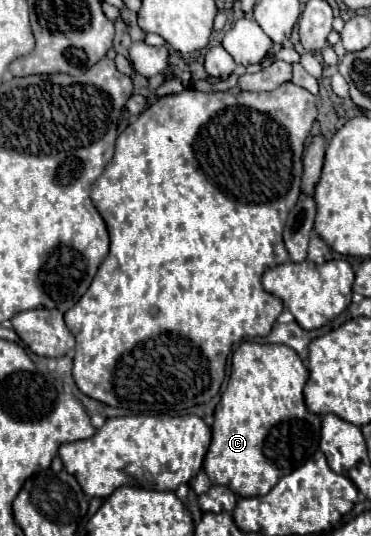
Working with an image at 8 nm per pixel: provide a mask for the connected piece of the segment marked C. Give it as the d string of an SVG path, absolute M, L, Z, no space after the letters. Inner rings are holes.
M243 341L235 351L233 351L233 357L231 357L231 377L229 377L229 385L221 397L221 403L215 407L215 423L213 423L213 439L211 439L211 447L205 455L205 461L203 461L203 471L207 473L207 477L211 479L213 485L227 485L237 497L259 497L259 495L265 495L277 481L279 477L295 471L297 467L301 467L307 459L313 457L313 453L319 449L319 437L321 437L321 417L315 415L315 413L309 413L307 407L305 407L305 401L303 401L303 387L309 379L309 371L307 367L303 365L303 361L299 359L299 355L287 347L287 345L261 345L261 343L251 343L251 341Z

